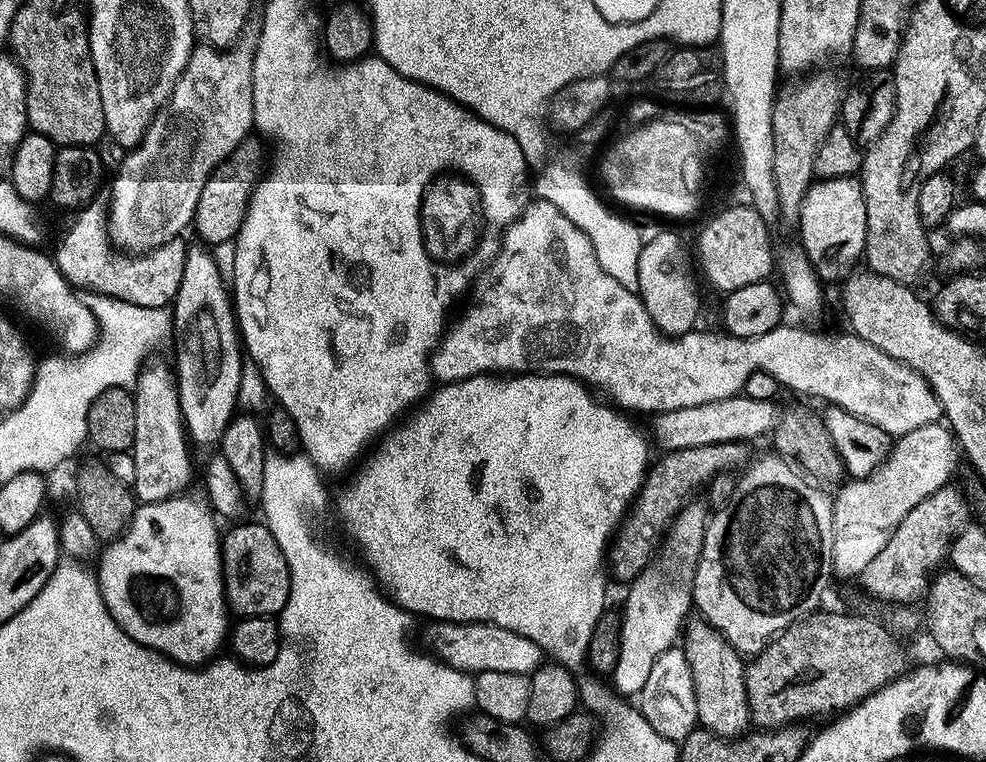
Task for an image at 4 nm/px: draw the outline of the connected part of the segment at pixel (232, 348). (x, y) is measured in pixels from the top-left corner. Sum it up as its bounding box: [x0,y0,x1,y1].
[172,244,244,445]

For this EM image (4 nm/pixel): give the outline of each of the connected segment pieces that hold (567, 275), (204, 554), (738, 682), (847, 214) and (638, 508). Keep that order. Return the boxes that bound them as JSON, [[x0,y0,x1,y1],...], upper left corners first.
[[429,226,943,438],[94,494,230,666],[682,619,751,738],[798,176,869,282],[606,441,749,582]]

